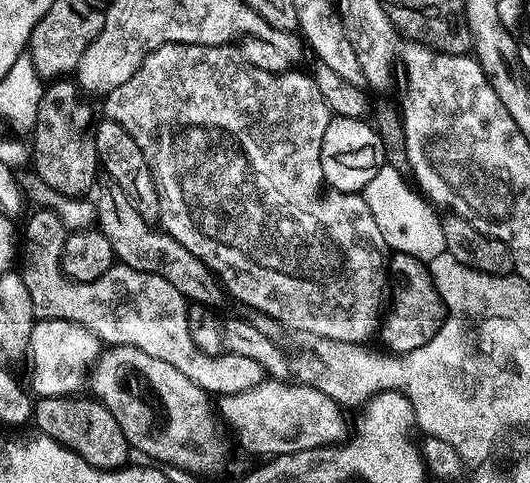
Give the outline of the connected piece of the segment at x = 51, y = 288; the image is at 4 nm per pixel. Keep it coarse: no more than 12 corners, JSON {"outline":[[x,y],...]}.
{"outline":[[36,210],[18,271],[42,320],[146,350],[213,397],[265,379],[252,358],[206,354],[166,278],[115,263],[64,272],[69,231]]}

